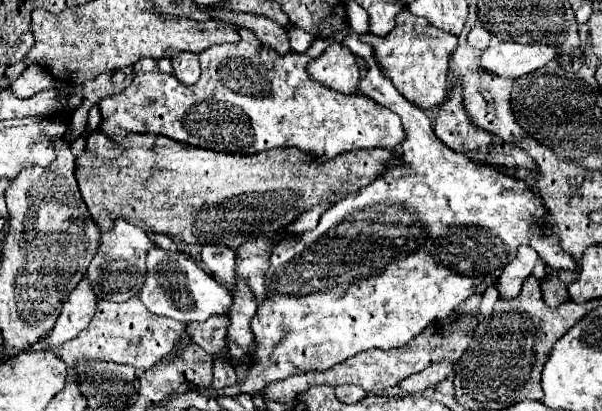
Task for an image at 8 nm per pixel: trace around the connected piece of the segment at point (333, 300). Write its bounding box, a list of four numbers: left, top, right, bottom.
[225,31,577,395]

